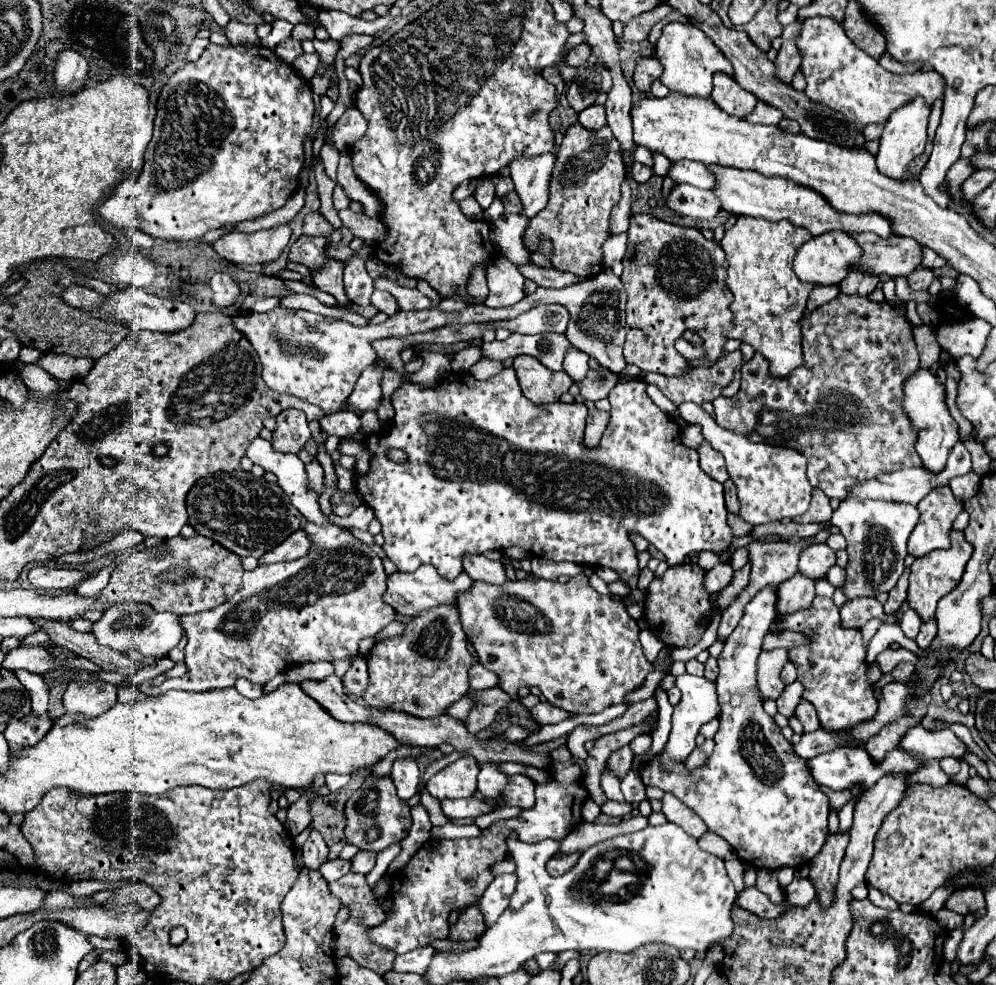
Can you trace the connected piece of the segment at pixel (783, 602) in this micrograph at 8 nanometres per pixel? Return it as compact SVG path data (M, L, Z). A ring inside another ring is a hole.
M796 573L796 577L790 577L788 581L780 583L776 589L776 619L770 627L772 635L782 635L778 619L784 619L788 613L796 613L800 609L808 609L814 601L814 579L804 577L802 573Z

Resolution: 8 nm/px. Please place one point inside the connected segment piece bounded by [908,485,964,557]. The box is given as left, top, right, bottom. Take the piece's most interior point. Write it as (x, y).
(937, 511)

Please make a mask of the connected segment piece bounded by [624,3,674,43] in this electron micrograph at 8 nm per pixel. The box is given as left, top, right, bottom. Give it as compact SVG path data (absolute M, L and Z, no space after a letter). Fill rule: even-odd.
M662 3L662 5L658 5L656 9L648 11L648 13L642 13L640 17L634 17L632 21L628 21L626 27L624 27L624 43L646 39L648 33L650 33L650 29L652 29L658 21L662 21L666 15L670 15L672 11L674 11L672 5Z

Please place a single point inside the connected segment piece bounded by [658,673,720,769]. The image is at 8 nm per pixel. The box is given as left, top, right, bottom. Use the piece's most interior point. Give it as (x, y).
(699, 704)

